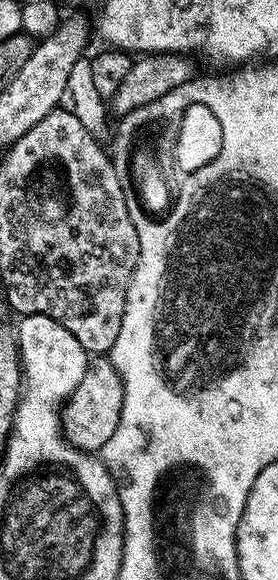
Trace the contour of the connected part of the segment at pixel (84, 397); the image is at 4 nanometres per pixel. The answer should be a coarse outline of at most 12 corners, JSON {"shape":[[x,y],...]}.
{"shape":[[93,360],[62,406],[64,436],[99,454],[118,427],[124,384]]}

